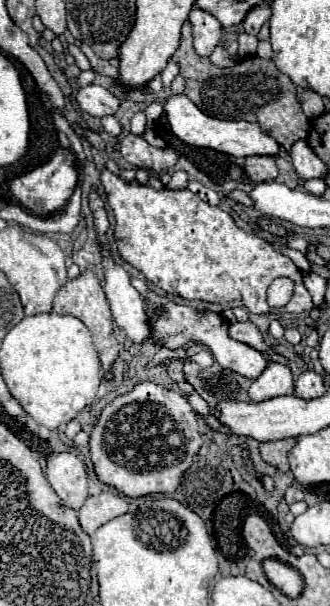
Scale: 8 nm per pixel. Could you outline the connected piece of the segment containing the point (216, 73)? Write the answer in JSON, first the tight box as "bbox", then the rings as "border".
{"bbox":[172,20,310,150],"border":[[[186,20],[182,26],[180,46],[174,52],[172,60],[180,68],[180,76],[186,80],[184,94],[208,116],[220,120],[248,120],[258,122],[264,132],[268,132],[280,146],[290,150],[290,146],[300,140],[308,138],[310,134],[310,120],[300,108],[296,96],[296,84],[282,74],[272,60],[264,60],[258,56],[244,58],[232,68],[216,68],[210,58],[198,56],[192,48],[192,30],[190,22]]]}

